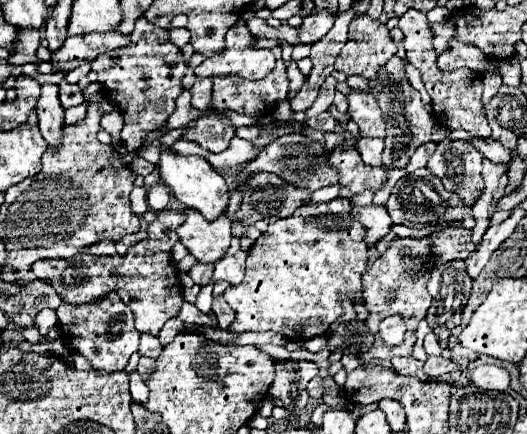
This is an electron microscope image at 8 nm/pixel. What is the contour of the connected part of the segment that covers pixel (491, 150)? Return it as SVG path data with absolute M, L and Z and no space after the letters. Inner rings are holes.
M469 138L469 144L473 144L473 148L477 148L483 158L487 158L493 164L511 164L511 150L507 150L501 142L485 142L481 138Z

